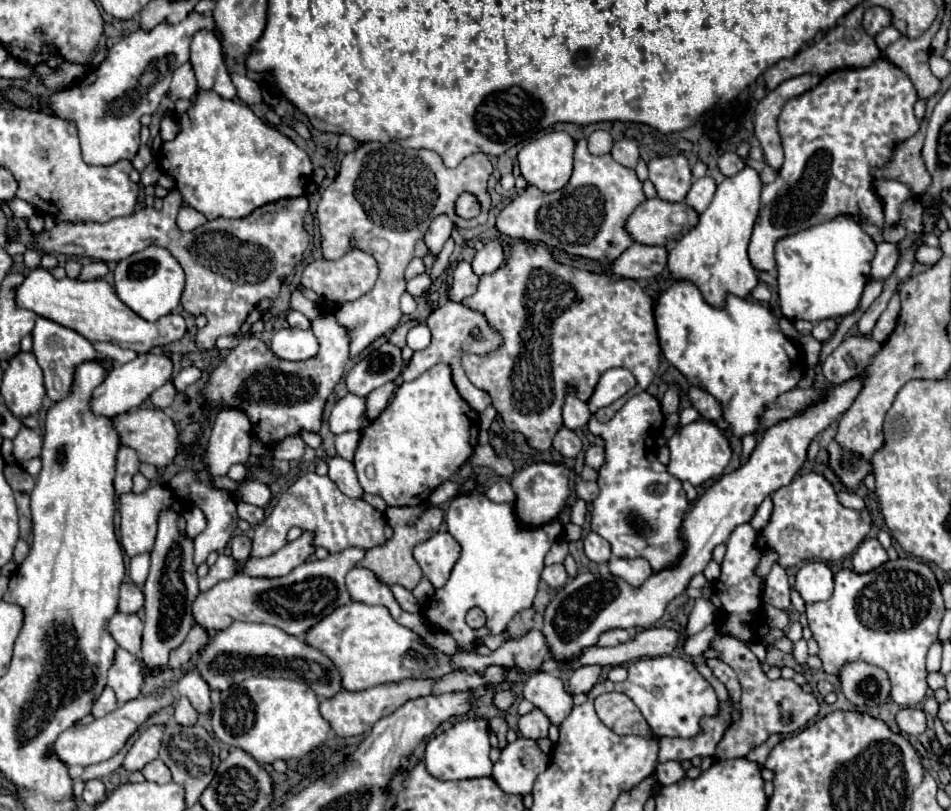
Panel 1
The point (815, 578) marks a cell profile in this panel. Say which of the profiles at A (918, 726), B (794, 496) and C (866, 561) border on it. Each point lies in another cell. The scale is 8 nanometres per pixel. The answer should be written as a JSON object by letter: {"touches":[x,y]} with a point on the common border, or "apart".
{"A":"apart","B":{"touches":[815,559]},"C":"apart"}

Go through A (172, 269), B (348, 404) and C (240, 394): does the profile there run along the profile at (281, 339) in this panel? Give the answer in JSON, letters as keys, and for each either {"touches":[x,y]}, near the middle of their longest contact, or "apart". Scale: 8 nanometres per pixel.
{"A":"apart","B":"apart","C":{"touches":[298,360]}}

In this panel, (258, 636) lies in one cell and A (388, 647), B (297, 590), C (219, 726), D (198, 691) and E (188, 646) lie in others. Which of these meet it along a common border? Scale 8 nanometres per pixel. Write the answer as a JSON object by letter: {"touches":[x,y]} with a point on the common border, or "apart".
{"A":{"touches":[328,658]},"B":{"touches":[260,623]},"C":{"touches":[275,678]},"D":{"touches":[202,678]},"E":{"touches":[200,649]}}

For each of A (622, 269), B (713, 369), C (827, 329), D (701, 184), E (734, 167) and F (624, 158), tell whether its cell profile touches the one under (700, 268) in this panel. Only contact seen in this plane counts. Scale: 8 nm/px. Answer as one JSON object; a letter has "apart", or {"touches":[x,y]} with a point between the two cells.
{"A":{"touches":[667,256]},"B":{"touches":[705,299]},"C":"apart","D":{"touches":[711,200]},"E":{"touches":[736,173]},"F":"apart"}

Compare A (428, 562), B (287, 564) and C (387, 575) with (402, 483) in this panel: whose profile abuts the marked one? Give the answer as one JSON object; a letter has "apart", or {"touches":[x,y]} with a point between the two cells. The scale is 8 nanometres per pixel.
{"A":"apart","B":"apart","C":{"touches":[406,505]}}

